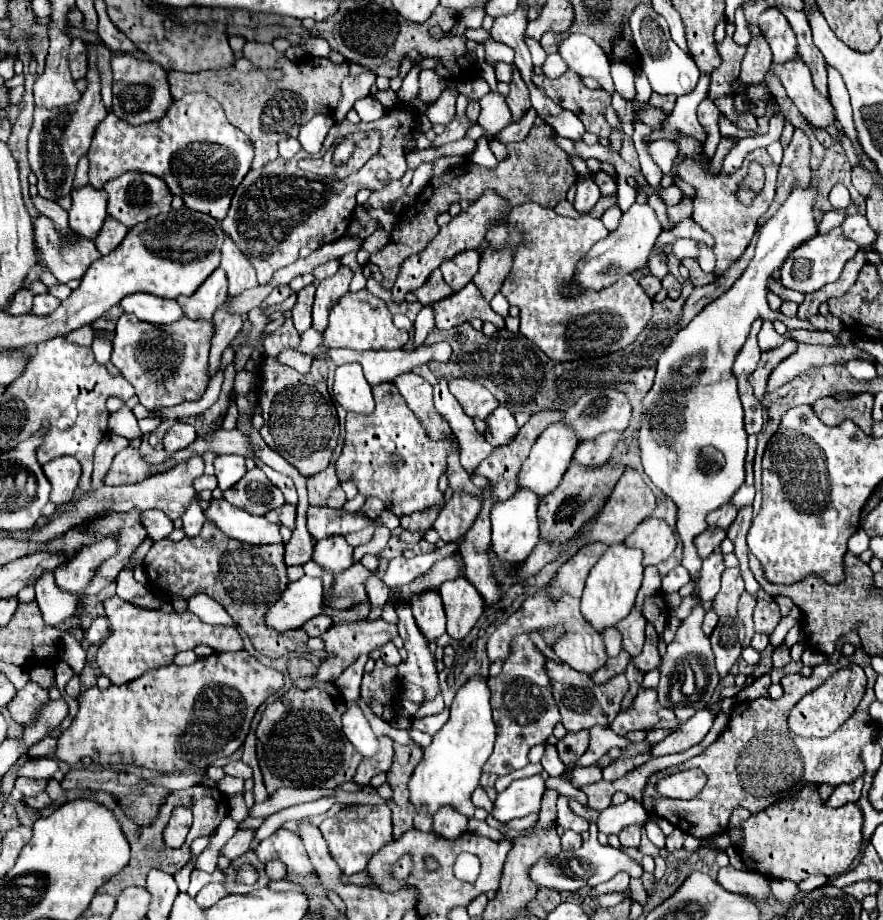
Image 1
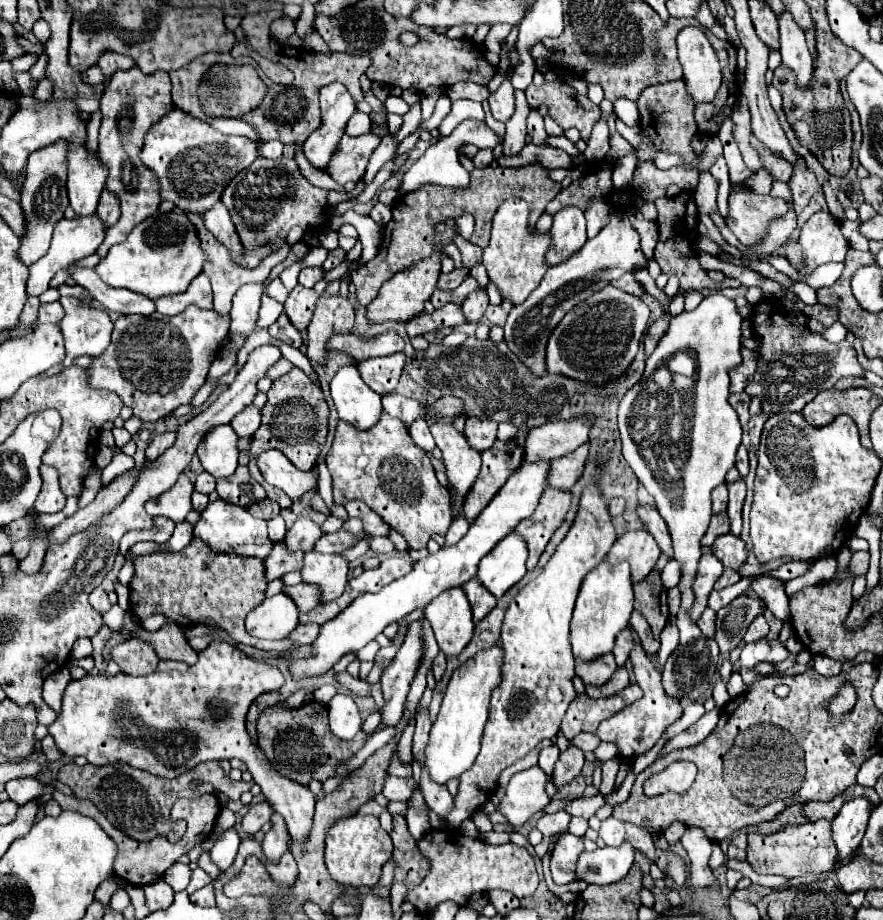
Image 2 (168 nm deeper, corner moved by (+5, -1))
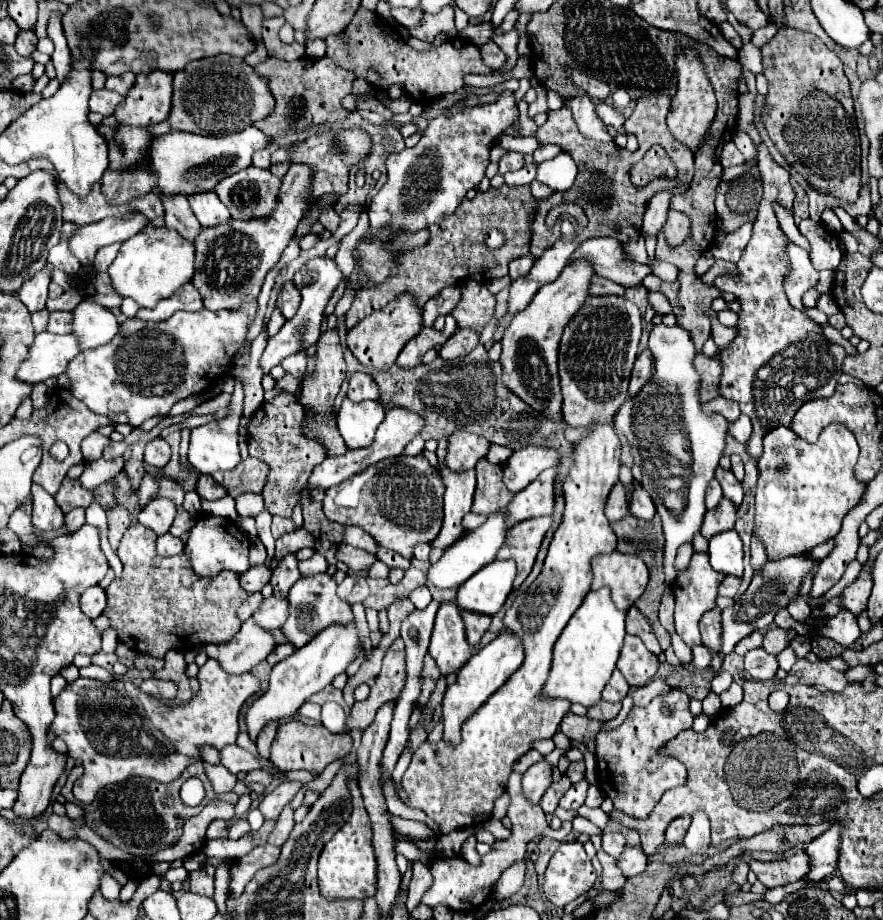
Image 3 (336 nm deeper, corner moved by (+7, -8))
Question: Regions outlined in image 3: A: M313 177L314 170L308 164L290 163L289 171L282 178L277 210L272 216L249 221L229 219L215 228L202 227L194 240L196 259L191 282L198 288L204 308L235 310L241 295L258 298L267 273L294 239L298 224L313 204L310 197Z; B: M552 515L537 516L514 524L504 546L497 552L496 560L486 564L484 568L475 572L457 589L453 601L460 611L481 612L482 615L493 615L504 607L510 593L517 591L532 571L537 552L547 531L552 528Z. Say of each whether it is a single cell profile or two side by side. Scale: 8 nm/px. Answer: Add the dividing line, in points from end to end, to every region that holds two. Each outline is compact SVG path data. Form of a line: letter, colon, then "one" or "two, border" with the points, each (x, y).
A: one
B: two, border (496, 559), (510, 558), (516, 564), (516, 576), (512, 584), (515, 590)

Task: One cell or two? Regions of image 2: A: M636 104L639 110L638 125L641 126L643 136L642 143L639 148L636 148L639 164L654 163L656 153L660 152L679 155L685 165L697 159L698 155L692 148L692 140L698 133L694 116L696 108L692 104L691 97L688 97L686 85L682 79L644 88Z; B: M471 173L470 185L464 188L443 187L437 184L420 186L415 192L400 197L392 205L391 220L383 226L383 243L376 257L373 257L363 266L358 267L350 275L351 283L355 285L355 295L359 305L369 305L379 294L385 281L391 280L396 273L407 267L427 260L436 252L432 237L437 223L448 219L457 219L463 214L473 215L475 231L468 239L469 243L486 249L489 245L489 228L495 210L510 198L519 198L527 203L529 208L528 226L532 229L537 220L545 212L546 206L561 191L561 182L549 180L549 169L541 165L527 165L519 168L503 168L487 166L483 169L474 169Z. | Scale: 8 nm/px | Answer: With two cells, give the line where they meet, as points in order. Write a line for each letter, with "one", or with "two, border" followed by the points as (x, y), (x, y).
A: one
B: one

